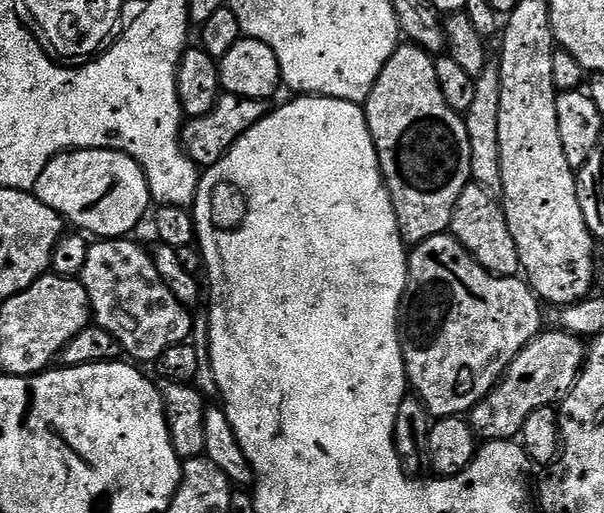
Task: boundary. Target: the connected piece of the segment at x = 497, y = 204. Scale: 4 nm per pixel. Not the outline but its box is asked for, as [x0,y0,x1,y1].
[449,184,521,278]

